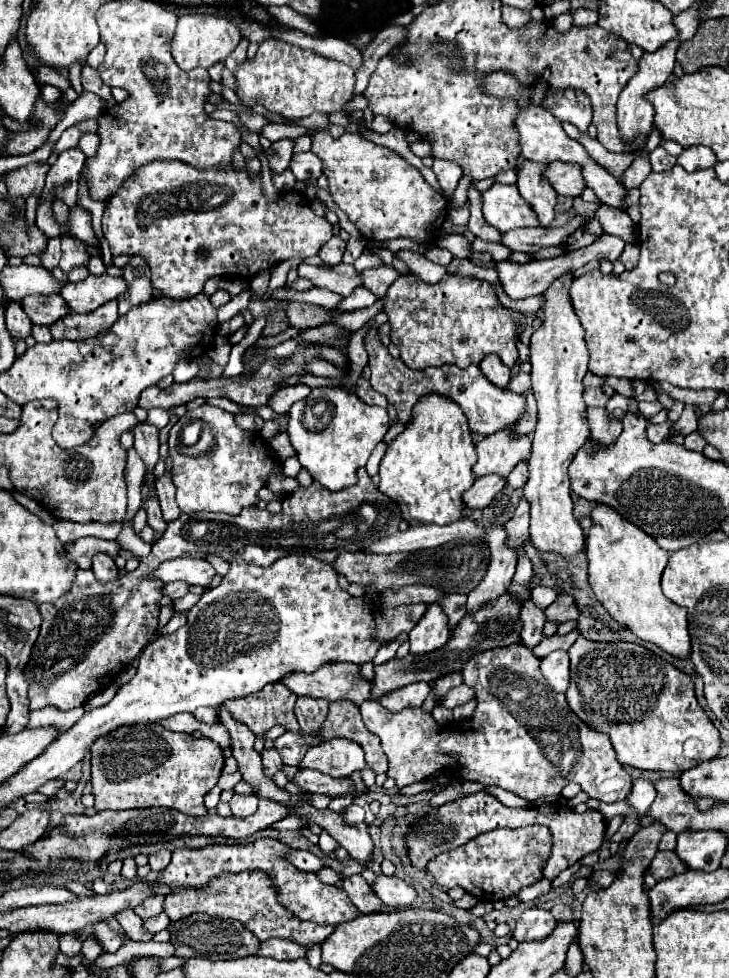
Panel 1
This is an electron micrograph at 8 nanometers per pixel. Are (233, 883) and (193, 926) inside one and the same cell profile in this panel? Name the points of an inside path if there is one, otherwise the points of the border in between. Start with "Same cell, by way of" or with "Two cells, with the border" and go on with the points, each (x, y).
Two cells, with the border (174, 923), (196, 913), (205, 913), (213, 918), (238, 920), (260, 941)

